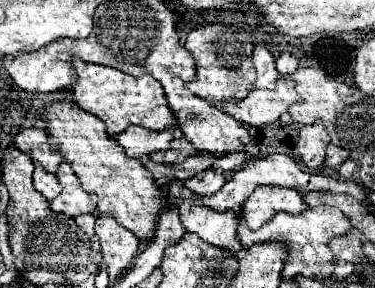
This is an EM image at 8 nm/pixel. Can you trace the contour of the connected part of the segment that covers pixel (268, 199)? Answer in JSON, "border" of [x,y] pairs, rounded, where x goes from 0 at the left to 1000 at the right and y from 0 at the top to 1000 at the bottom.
{"border":[[[699,642],[683,656],[645,712],[651,760],[667,795],[693,795],[731,740],[768,733],[795,747],[816,726],[811,684],[789,656],[741,649],[741,642]]]}

